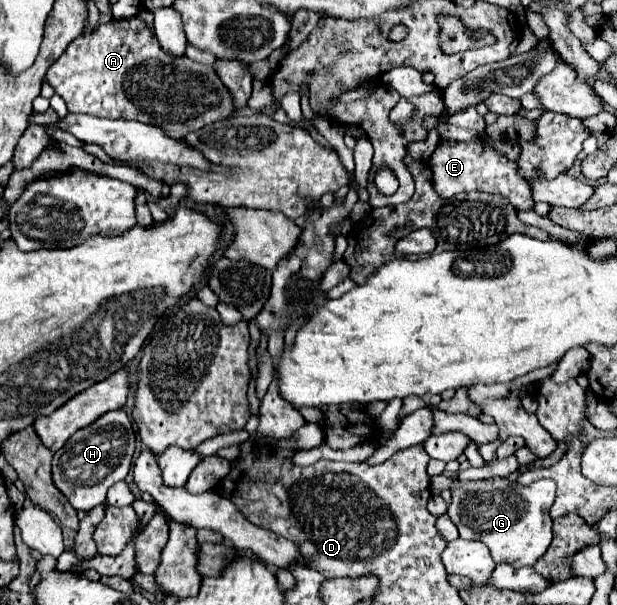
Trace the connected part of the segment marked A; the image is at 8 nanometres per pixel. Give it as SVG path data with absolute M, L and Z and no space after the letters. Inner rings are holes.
M110 20L92 34L70 42L60 60L46 72L48 82L60 94L70 112L92 114L98 118L124 118L158 124L170 136L186 136L232 110L232 98L214 68L206 68L190 58L172 60L162 52L156 36L142 28L142 20Z

